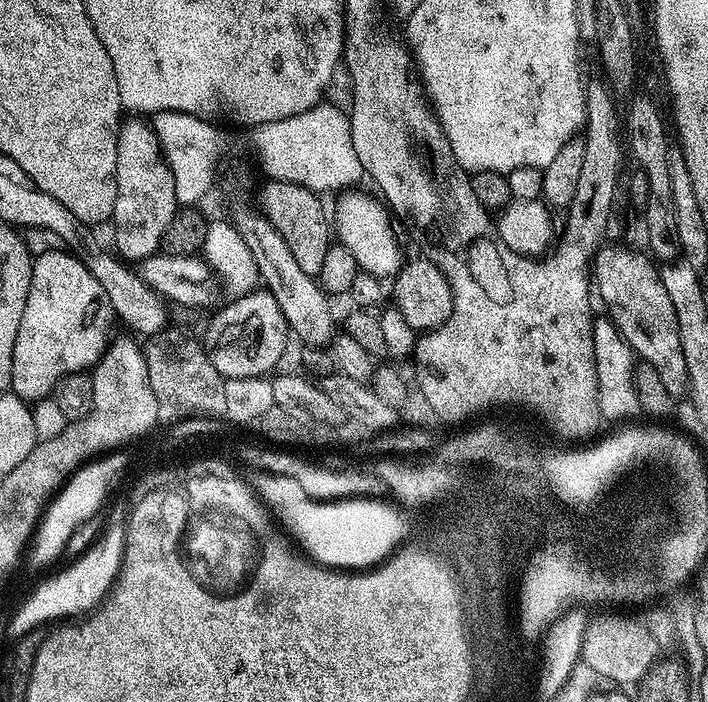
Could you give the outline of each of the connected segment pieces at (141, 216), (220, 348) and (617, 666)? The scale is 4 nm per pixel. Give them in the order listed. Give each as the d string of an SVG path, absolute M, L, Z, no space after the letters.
M128 119L121 123L116 134L116 197L114 210L110 214L110 225L116 235L115 251L127 261L139 262L161 251L166 226L170 226L178 205L174 174L160 148L155 129L147 119Z
M253 290L245 296L237 296L229 301L229 304L209 322L208 337L203 337L203 346L207 349L214 366L227 379L250 378L251 376L267 377L268 371L283 358L284 351L288 348L290 329L286 318L278 302L274 300L274 294L267 290Z
M592 616L587 621L582 638L580 660L596 670L601 681L613 680L613 685L628 686L624 684L639 685L640 680L652 668L658 659L658 649L648 627L639 619L631 620L628 616Z

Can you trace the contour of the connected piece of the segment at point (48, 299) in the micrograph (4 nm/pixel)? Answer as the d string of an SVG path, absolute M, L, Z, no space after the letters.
M65 250L62 252L43 252L42 255L35 257L32 261L32 277L30 278L30 294L26 298L26 310L22 310L22 326L18 326L18 338L14 342L14 362L12 363L12 383L10 385L11 391L15 393L15 395L19 396L21 400L25 402L35 402L37 400L45 399L46 392L44 392L44 388L48 388L48 390L55 389L56 385L60 383L64 377L69 376L70 374L74 374L75 372L88 372L89 370L95 368L96 364L99 360L104 357L104 353L107 352L108 347L110 345L110 337L113 335L112 332L112 324L114 325L114 313L112 307L110 306L110 298L106 298L106 290L102 290L102 285L99 284L98 278L94 278L94 274L90 274L90 270L86 270L86 266L81 262L79 256Z

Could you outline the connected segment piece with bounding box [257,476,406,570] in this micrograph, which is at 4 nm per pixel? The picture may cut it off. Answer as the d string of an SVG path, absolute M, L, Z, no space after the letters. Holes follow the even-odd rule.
M258 478L258 488L272 502L278 514L288 524L287 532L291 539L301 548L312 551L322 558L326 566L341 565L341 557L348 557L352 548L351 567L362 570L367 562L378 560L396 540L402 537L402 528L406 525L399 512L386 506L387 503L377 499L355 497L331 501L314 500L304 492L304 488L290 482L290 478ZM356 567L356 568L355 568Z

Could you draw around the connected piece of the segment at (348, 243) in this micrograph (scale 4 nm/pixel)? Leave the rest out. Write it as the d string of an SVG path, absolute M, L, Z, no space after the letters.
M348 190L339 197L341 200L336 204L336 224L334 220L335 235L337 232L340 235L337 236L339 243L344 244L350 254L354 254L354 262L359 271L381 278L395 277L405 263L406 255L400 249L400 240L392 225L393 213L386 207L383 199L375 195L372 197L368 192L356 191L360 190Z

